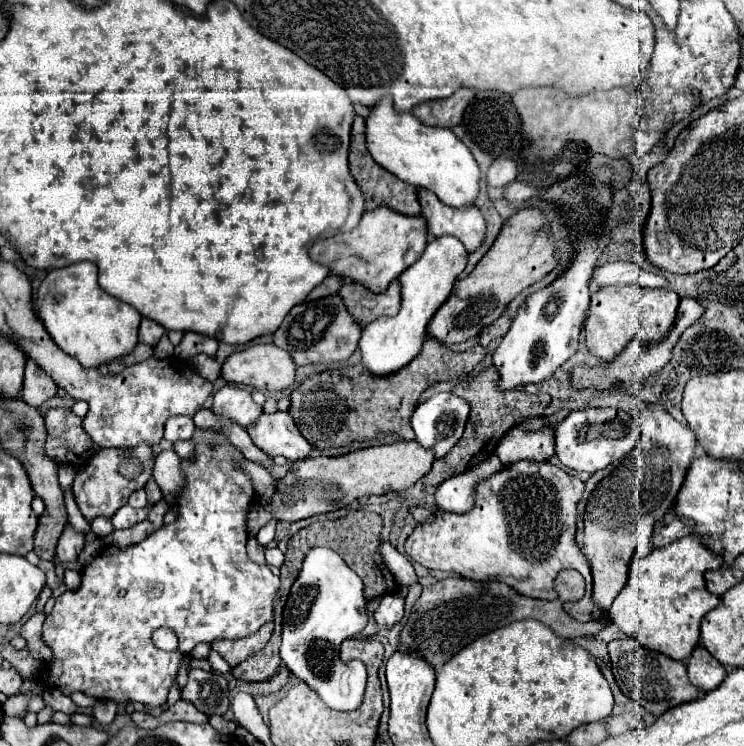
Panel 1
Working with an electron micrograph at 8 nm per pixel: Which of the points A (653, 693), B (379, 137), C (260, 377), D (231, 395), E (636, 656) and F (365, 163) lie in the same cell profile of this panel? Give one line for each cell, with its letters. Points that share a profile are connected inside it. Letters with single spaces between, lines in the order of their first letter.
A E
B
C
D
F

